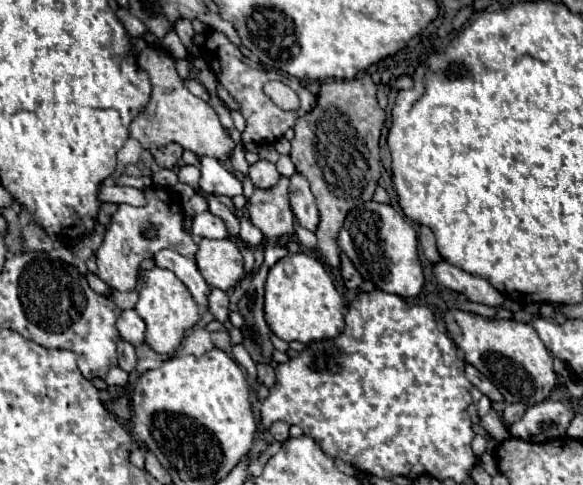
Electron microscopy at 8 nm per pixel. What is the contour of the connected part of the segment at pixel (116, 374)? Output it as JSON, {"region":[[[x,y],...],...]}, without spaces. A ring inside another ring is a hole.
{"region":[[[110,367],[108,375],[106,375],[106,383],[108,385],[126,385],[128,383],[128,373],[122,371],[120,367]]]}

